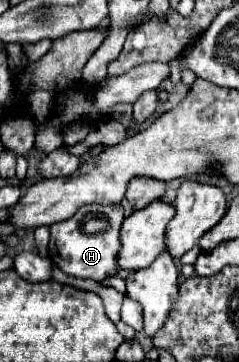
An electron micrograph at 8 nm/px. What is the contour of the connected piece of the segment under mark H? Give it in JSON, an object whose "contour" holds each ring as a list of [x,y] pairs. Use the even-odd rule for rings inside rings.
{"contour":[[[82,206],[78,214],[64,222],[56,222],[50,226],[50,260],[68,276],[74,278],[90,278],[94,282],[102,282],[106,278],[118,276],[118,256],[120,256],[120,228],[122,228],[124,212],[122,206]]]}

